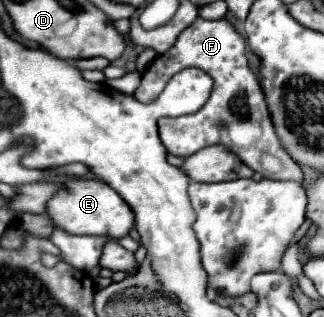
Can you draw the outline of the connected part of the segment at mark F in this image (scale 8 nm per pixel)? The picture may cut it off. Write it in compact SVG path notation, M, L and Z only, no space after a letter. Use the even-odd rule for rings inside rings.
M198 18L194 20L176 40L176 44L152 60L152 64L142 72L142 82L138 90L134 92L134 98L140 102L152 102L156 94L162 92L166 82L180 70L184 68L202 68L214 78L214 90L210 100L202 106L200 112L188 114L188 116L178 116L178 118L160 118L158 130L162 132L162 144L166 150L174 156L188 158L194 152L210 146L210 144L224 144L232 152L236 152L242 162L246 162L252 168L258 168L258 156L266 154L268 150L282 148L280 138L274 132L272 118L268 114L266 102L262 88L258 84L256 74L248 66L246 58L246 42L244 38L236 32L234 24L228 20L204 20ZM250 107L248 118L237 118L234 112L246 110ZM274 144L274 146L272 146ZM250 146L250 148L248 148Z

